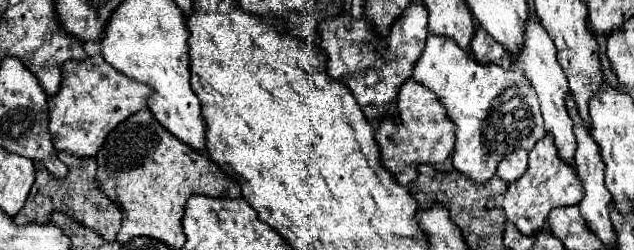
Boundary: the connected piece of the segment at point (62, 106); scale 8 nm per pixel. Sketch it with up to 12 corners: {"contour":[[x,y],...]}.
{"contour":[[101,56],[65,62],[55,150],[95,156],[151,86]]}

